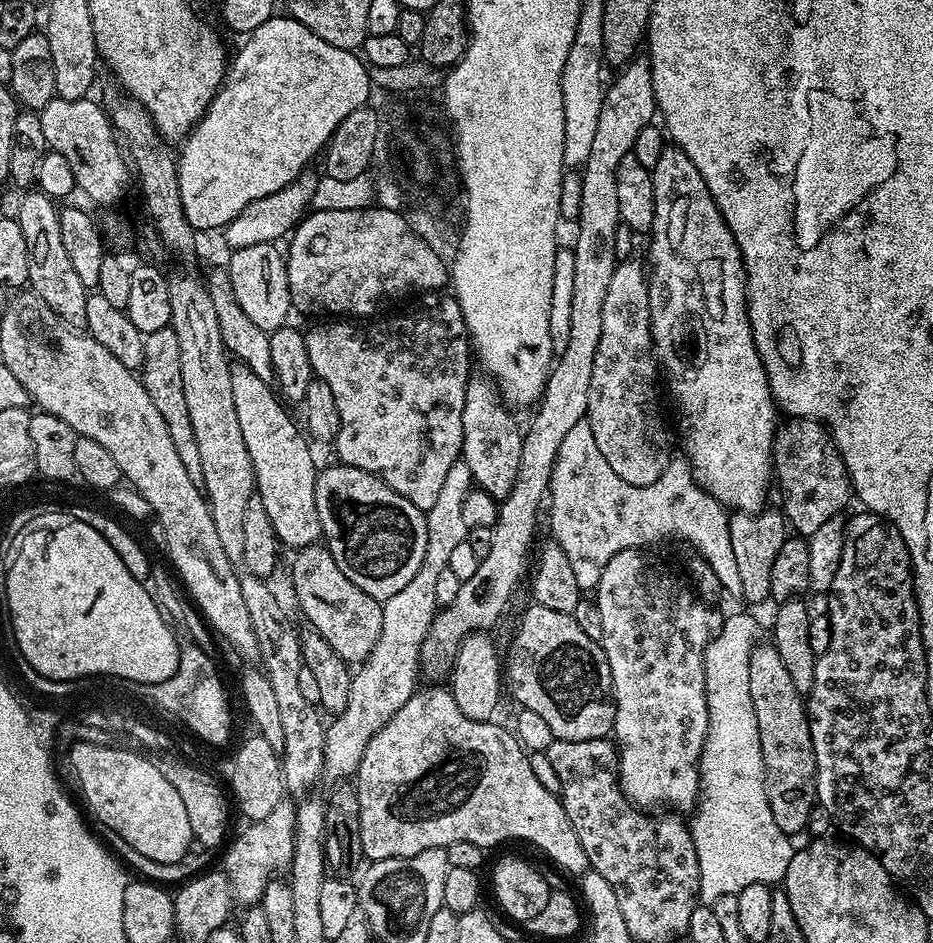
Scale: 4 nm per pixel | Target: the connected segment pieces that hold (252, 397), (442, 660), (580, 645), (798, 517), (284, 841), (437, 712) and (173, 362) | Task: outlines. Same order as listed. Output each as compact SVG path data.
M239 362L233 363L230 387L234 394L238 426L242 429L242 442L246 442L246 450L256 475L254 492L270 518L270 526L274 526L276 539L285 549L312 547L321 539L321 535L314 498L318 463L312 457L313 445L309 437L302 431L301 425L299 428L292 421L291 414L287 412L289 409L282 403L273 385L258 378L254 370Z
M637 54L619 69L620 74L612 85L607 85L601 102L601 113L598 114L598 130L595 131L594 142L591 143L590 156L586 158L582 171L579 173L582 184L582 198L580 214L574 220L576 225L576 244L571 245L574 254L574 294L570 309L570 339L566 341L566 354L562 354L553 363L552 371L548 374L548 381L544 387L544 395L535 405L536 413L532 416L528 428L523 429L522 458L518 458L518 478L506 494L506 498L499 501L500 517L494 523L490 554L480 560L478 570L474 570L474 578L461 580L458 595L454 602L443 605L437 611L434 622L426 634L426 642L422 646L420 663L425 673L433 672L440 676L449 671L450 661L456 655L460 644L472 632L492 630L500 620L500 615L508 608L512 595L516 592L516 583L524 576L524 563L528 560L528 547L536 536L536 523L541 523L542 509L546 504L548 486L552 482L552 471L558 454L558 446L562 446L567 432L588 415L588 391L590 390L590 374L594 370L594 354L598 354L598 338L602 338L602 306L606 302L606 289L614 278L614 270L618 263L614 238L616 228L621 223L618 214L618 162L622 158L632 155L634 142L638 142L638 134L647 124L653 123L657 115L656 99L654 98L654 82L652 71L648 65L648 57Z
M529 603L529 608L520 616L520 621L516 624L516 637L512 640L512 645L506 652L506 688L512 691L512 696L517 700L517 705L526 710L535 710L539 716L550 726L552 733L558 740L602 740L612 732L612 727L616 721L616 701L612 699L612 679L610 678L610 662L606 658L604 648L600 645L599 640L588 637L582 631L582 626L578 626L575 615L571 612L559 612L550 610L550 606Z
M803 418L785 421L777 427L772 443L774 480L777 485L780 483L780 496L784 499L782 511L791 531L807 538L825 522L830 522L830 518L843 513L848 499L851 501L854 496L852 480L836 443L824 425Z
M286 798L281 804L274 806L274 811L269 816L253 820L247 827L232 845L227 845L228 853L224 856L222 868L228 873L233 901L237 905L256 906L268 883L292 863L296 841L296 805Z
M424 688L412 693L412 697L370 738L366 750L362 754L360 768L354 777L354 785L358 796L358 806L360 807L360 840L363 855L369 861L385 860L391 856L413 856L422 854L422 850L431 848L448 848L454 842L474 842L474 846L482 846L486 850L492 850L495 844L500 844L503 840L525 840L528 844L533 844L540 852L545 852L558 867L564 872L573 872L576 878L589 871L586 850L582 850L582 842L578 842L578 834L574 834L574 826L570 826L570 818L566 818L566 810L560 802L557 793L546 790L542 782L538 782L534 775L532 762L529 753L524 751L523 746L511 731L508 732L502 725L496 724L492 720L475 720L466 718L462 710L458 710L458 702L454 702L451 691L444 688Z
M171 326L145 335L142 379L146 386L146 394L150 394L150 402L154 402L154 406L158 406L158 414L166 418L170 438L174 438L178 458L182 458L182 466L186 466L186 474L190 474L192 480L202 481L202 462L198 458L198 442L194 442L194 426L190 426L190 410L186 410L186 394L182 390L182 354L178 354L178 334L174 334Z

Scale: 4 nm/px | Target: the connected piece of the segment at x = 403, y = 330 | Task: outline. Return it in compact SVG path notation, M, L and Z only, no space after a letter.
M432 294L421 308L416 308L413 312L408 312L405 316L392 316L389 320L373 319L371 322L349 322L340 318L335 322L320 322L317 328L307 329L304 332L306 342L306 354L310 354L310 366L315 379L326 382L330 386L330 394L334 394L334 406L338 406L338 418L340 419L340 429L334 441L336 447L335 459L342 464L349 464L358 470L373 472L390 490L402 494L406 502L414 502L418 510L427 514L430 506L438 499L438 494L442 491L442 481L446 478L446 470L454 466L456 460L461 459L462 453L462 406L464 405L464 391L468 385L470 369L468 369L468 356L470 360L470 341L468 338L468 327L462 318L460 303L456 301L455 295L440 296L444 294Z

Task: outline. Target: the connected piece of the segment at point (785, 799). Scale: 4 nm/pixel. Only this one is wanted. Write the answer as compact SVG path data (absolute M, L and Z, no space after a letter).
M771 642L757 643L750 654L750 702L754 702L754 718L758 718L764 785L774 822L778 822L783 832L803 833L808 826L810 810L818 804L814 742L810 738L805 697L794 686L782 657Z

